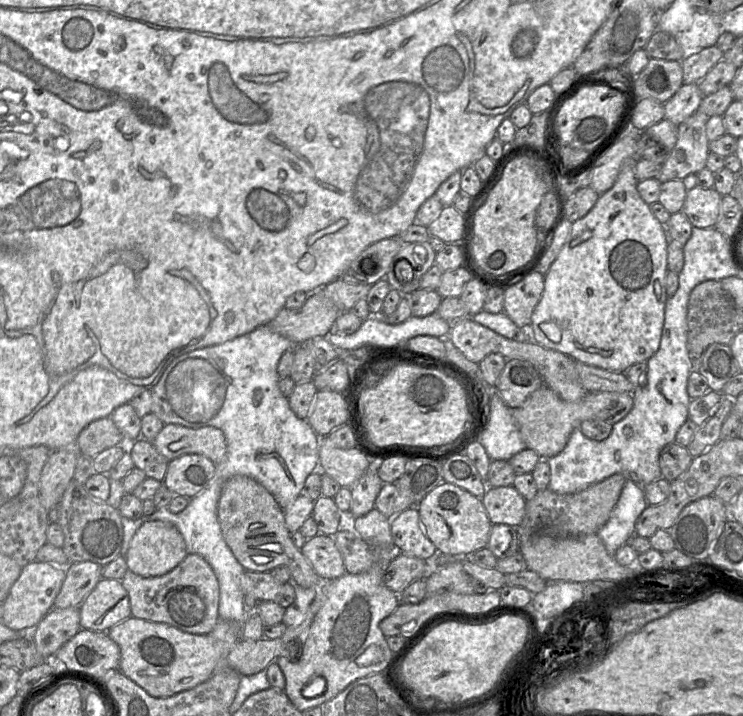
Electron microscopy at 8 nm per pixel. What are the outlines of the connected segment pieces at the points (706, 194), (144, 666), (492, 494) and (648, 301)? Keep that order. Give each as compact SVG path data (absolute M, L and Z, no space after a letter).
M695 186L687 190L682 211L694 227L715 227L722 195L714 188Z
M133 616L110 628L107 634L120 648L119 670L153 697L170 697L194 688L208 680L216 671L218 651L210 635L191 634L165 623Z
M514 486L487 487L481 500L492 524L521 525L526 499Z
M624 162L613 186L606 192L599 194L599 198L589 212L580 219L572 222L570 233L560 252L544 275L544 291L534 308L531 317L533 342L544 348L555 350L570 356L576 361L596 366L602 369L625 373L632 365L647 362L659 349L665 317L667 246L669 236L666 227L653 215L648 205L637 190L638 180L634 173L635 162Z

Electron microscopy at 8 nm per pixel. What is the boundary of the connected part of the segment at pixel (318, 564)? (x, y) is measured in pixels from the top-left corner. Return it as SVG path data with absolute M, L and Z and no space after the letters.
M317 534L307 539L301 552L322 581L334 581L346 573L333 536Z

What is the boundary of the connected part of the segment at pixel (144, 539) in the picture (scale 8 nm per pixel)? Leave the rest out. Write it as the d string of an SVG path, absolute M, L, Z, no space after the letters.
M162 520L144 522L134 534L126 554L128 570L142 577L162 576L187 556L185 540L174 524Z

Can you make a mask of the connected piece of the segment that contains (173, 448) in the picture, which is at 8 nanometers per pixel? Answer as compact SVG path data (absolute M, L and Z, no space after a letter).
M164 424L152 443L168 461L184 454L200 454L217 465L227 452L225 435L214 426L190 428Z

